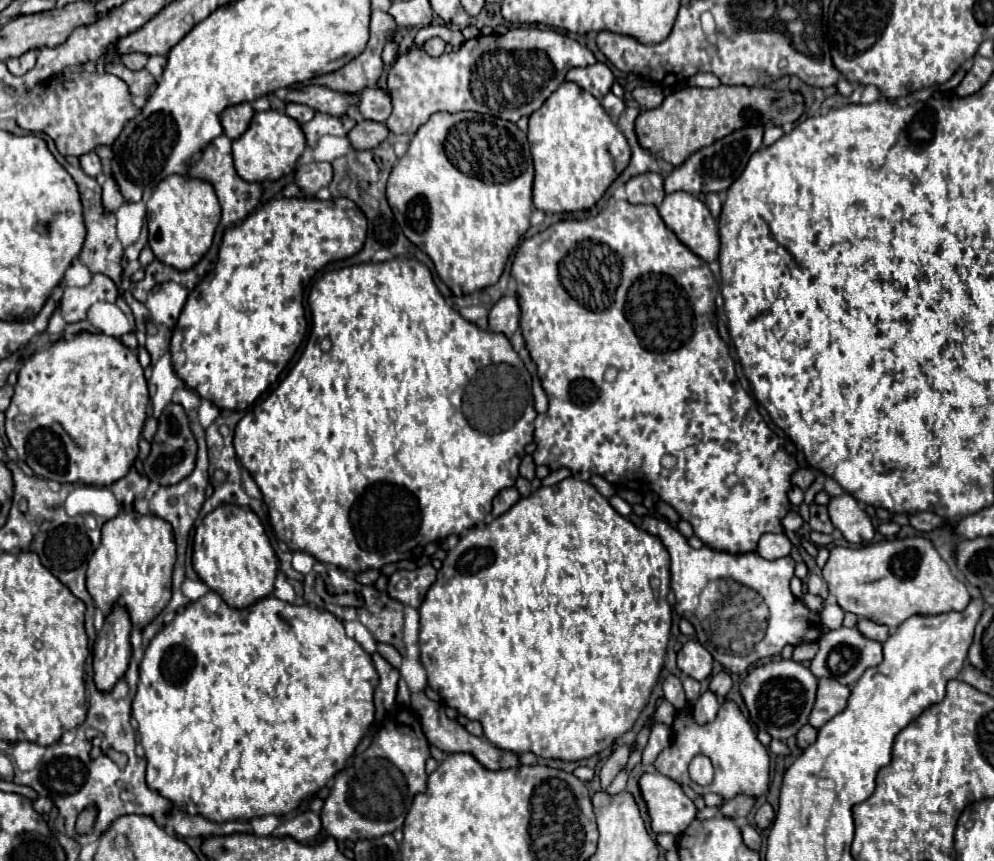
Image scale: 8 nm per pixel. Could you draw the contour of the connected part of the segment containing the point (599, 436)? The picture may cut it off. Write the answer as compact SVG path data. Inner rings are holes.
M611 197L611 199L607 201L607 207L605 207L603 211L599 211L595 217L565 219L565 221L553 223L553 225L547 227L545 231L535 233L533 237L525 239L525 241L519 245L517 255L515 255L515 259L513 259L511 275L513 275L515 281L517 281L517 295L519 295L519 305L521 305L521 329L523 329L523 337L525 337L527 349L529 349L529 353L531 353L531 359L533 359L535 365L537 365L537 373L539 373L541 385L543 385L543 389L545 389L545 393L547 393L547 397L549 397L549 409L547 409L547 413L545 413L545 415L539 415L539 417L535 419L535 443L537 443L537 449L535 449L535 453L533 453L535 465L547 465L551 471L561 469L561 467L567 467L567 469L573 473L573 477L577 477L577 479L581 479L581 481L589 481L593 475L601 475L603 479L607 479L611 485L617 485L617 487L627 487L627 489L633 489L633 491L655 491L665 503L669 503L669 505L681 515L681 519L685 519L685 521L691 523L693 533L695 533L707 547L711 547L711 549L721 549L721 551L725 551L725 553L749 553L749 551L755 551L755 549L757 549L757 541L759 541L759 537L761 537L763 533L783 533L783 531L785 531L783 525L781 525L781 519L791 511L791 501L789 501L787 493L789 493L789 489L791 489L791 475L799 469L797 457L795 457L797 449L795 449L795 445L793 445L789 439L783 439L783 437L775 435L775 431L771 429L771 425L765 421L765 417L763 417L759 405L757 405L757 401L741 387L739 377L737 377L737 373L735 373L735 361L731 359L729 349L727 349L725 341L721 339L721 335L719 335L719 331L717 331L715 297L717 297L717 293L719 293L719 283L717 283L717 279L713 277L709 265L707 265L701 257L697 257L689 247L685 247L685 245L677 239L677 235L665 225L665 221L661 219L661 215L659 215L659 211L657 211L655 205L631 205L627 199L613 199L613 197ZM607 367L617 367L617 371L619 371L619 373L617 373L617 379L615 379L613 383L603 381L603 373L605 373ZM665 455L673 455L673 457L675 457L675 467L667 469L667 467L661 465L661 459L663 459Z

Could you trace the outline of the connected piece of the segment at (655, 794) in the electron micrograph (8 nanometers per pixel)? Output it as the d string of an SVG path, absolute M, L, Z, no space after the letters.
M645 773L639 779L641 785L641 793L643 799L647 803L649 809L649 817L651 817L651 827L655 833L671 833L671 835L681 835L691 821L697 815L697 807L693 805L693 801L683 793L681 785L677 781L673 781L671 777L665 777L661 773Z

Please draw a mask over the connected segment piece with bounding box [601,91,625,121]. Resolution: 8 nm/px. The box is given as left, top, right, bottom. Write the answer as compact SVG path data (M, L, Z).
M611 91L603 97L603 101L601 101L601 105L605 107L605 111L609 113L609 117L613 119L613 121L617 121L617 117L623 113L623 109L625 109L625 103L623 103L623 99L619 99L619 97L615 97Z

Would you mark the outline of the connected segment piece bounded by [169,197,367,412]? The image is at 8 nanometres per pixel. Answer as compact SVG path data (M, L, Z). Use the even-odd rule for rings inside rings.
M277 197L263 203L261 209L253 211L243 223L229 227L223 235L215 269L189 293L173 329L169 353L177 377L189 389L199 393L201 399L213 401L219 409L251 411L255 400L278 387L282 381L279 379L281 371L305 337L307 321L303 317L303 289L329 261L357 253L365 243L365 231L365 215L345 197L329 201Z

